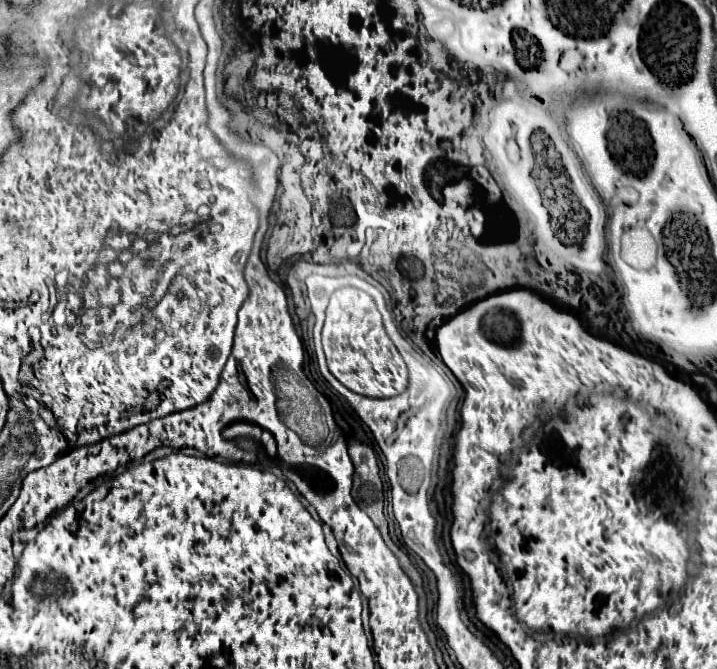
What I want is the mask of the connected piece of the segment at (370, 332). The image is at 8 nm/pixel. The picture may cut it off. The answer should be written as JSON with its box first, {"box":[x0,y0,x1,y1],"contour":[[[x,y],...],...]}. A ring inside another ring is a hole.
{"box":[322,289,408,397],"contour":[[[338,289],[326,309],[326,323],[322,329],[322,343],[328,359],[330,373],[350,391],[366,397],[396,397],[408,385],[408,369],[398,353],[396,345],[390,341],[382,325],[382,315],[376,309],[374,299],[356,289]]]}

